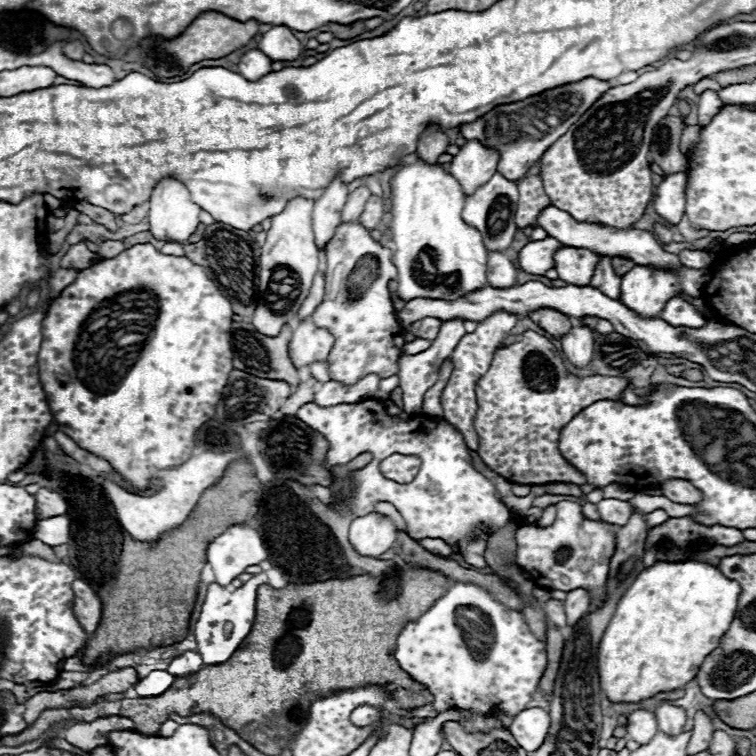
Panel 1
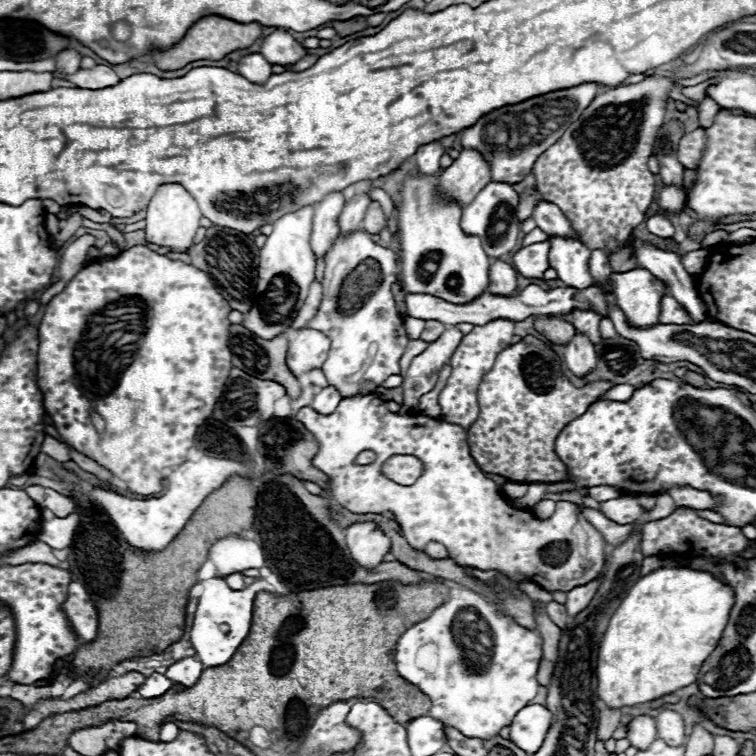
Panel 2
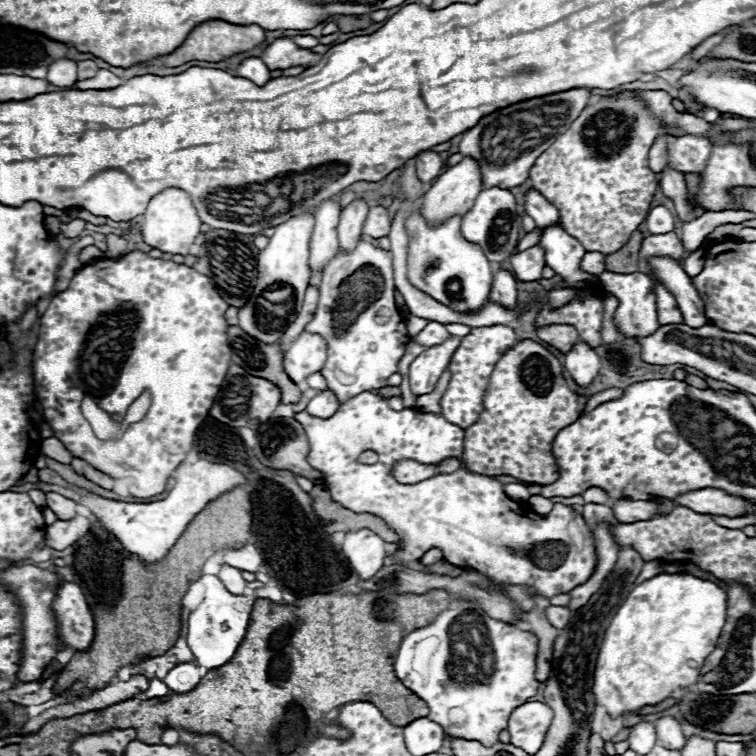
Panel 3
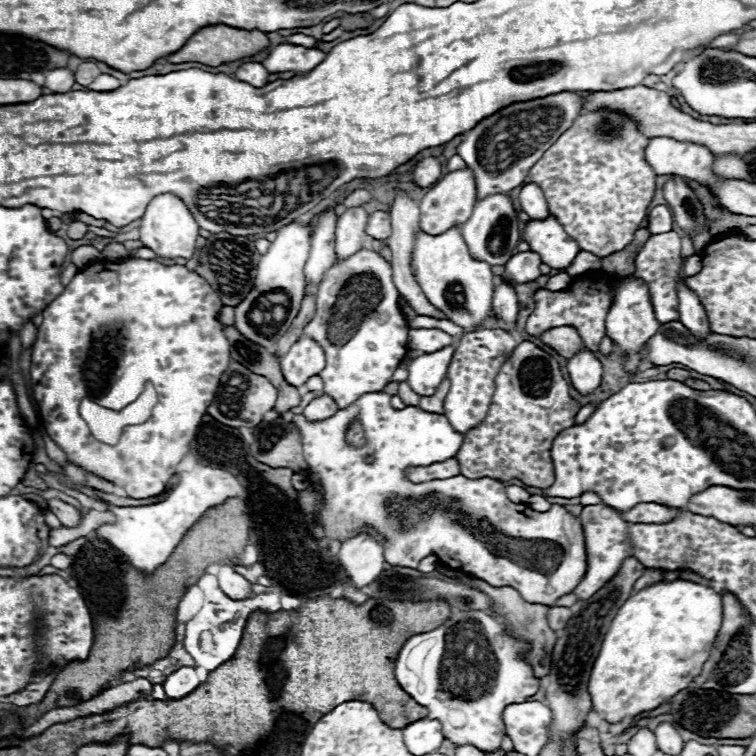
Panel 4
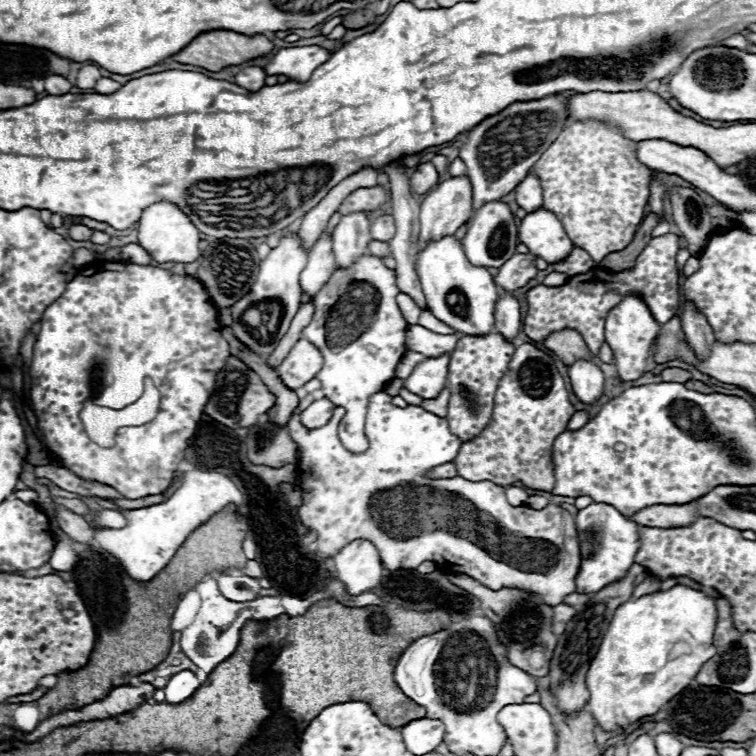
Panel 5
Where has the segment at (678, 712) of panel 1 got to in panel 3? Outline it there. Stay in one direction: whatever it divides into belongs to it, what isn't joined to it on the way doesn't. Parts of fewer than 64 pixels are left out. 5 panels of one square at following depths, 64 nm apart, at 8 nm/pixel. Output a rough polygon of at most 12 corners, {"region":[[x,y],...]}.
{"region":[[662,716],[654,722],[658,742],[668,750],[686,744],[680,722]]}

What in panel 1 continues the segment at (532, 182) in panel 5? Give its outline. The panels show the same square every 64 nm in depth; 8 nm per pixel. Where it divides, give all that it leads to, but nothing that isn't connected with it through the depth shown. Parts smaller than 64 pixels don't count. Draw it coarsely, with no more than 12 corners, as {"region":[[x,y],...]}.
{"region":[[548,206],[548,236],[644,266],[680,266],[648,230],[614,230]]}

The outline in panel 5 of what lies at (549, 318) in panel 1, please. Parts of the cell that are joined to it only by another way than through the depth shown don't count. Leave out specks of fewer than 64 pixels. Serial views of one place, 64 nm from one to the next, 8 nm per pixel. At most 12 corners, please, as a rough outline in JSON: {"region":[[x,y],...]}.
{"region":[[570,328],[552,332],[542,344],[566,366],[590,358],[582,336]]}

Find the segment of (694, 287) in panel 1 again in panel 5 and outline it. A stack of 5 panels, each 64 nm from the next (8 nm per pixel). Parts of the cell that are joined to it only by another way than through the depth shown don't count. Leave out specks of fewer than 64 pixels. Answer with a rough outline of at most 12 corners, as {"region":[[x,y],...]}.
{"region":[[628,294],[606,316],[620,378],[646,372],[660,324]]}

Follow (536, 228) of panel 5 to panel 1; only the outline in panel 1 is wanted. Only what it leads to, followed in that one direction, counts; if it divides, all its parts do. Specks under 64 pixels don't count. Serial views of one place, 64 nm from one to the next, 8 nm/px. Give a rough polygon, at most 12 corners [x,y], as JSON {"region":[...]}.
{"region":[[566,246],[554,254],[558,278],[588,286],[598,254]]}

